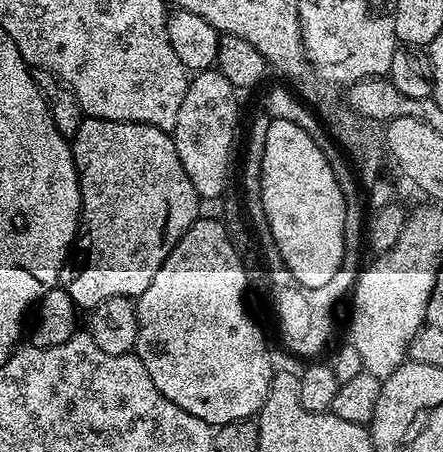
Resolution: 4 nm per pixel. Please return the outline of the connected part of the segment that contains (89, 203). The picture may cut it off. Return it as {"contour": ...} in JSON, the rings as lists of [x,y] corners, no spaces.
{"contour":[[[85,116],[70,144],[80,180],[80,232],[74,242],[76,265],[65,268],[62,287],[80,311],[91,311],[102,299],[111,297],[139,299],[146,287],[154,283],[158,267],[166,263],[170,251],[201,216],[202,198],[194,191],[182,159],[178,159],[178,147],[174,147],[171,136],[163,129]]]}

